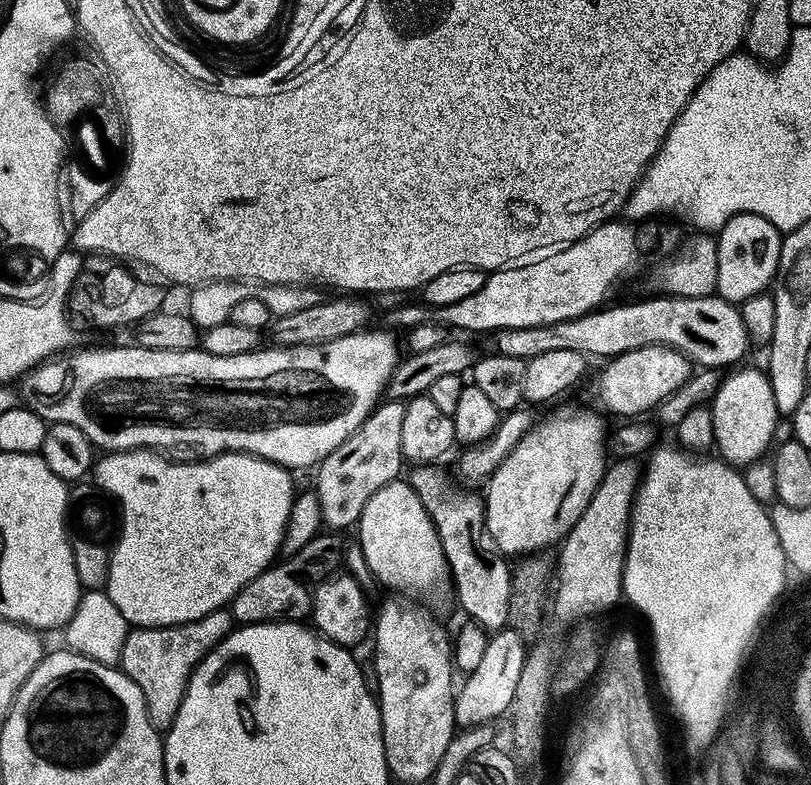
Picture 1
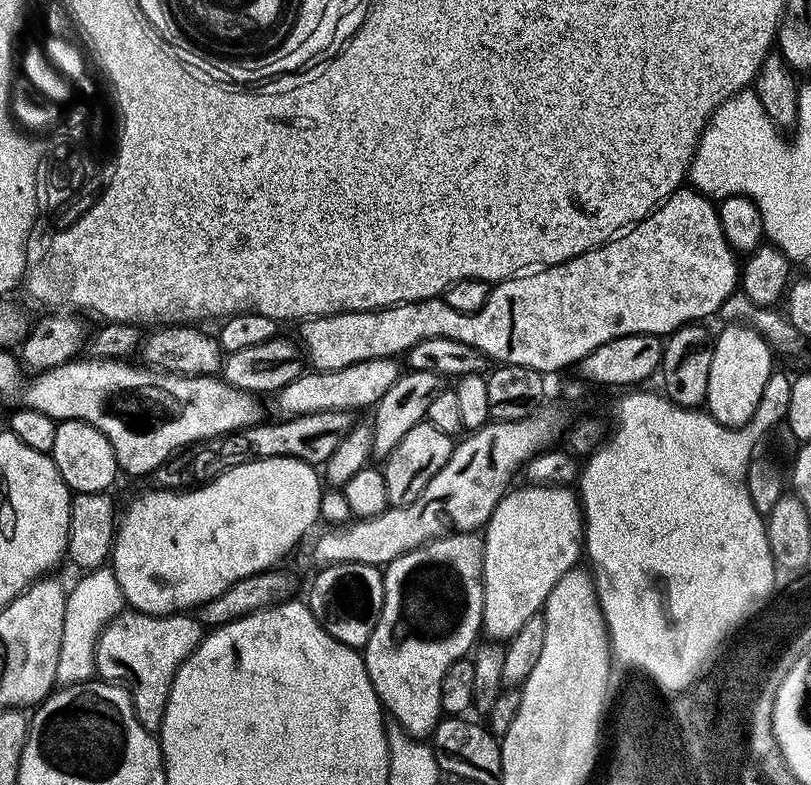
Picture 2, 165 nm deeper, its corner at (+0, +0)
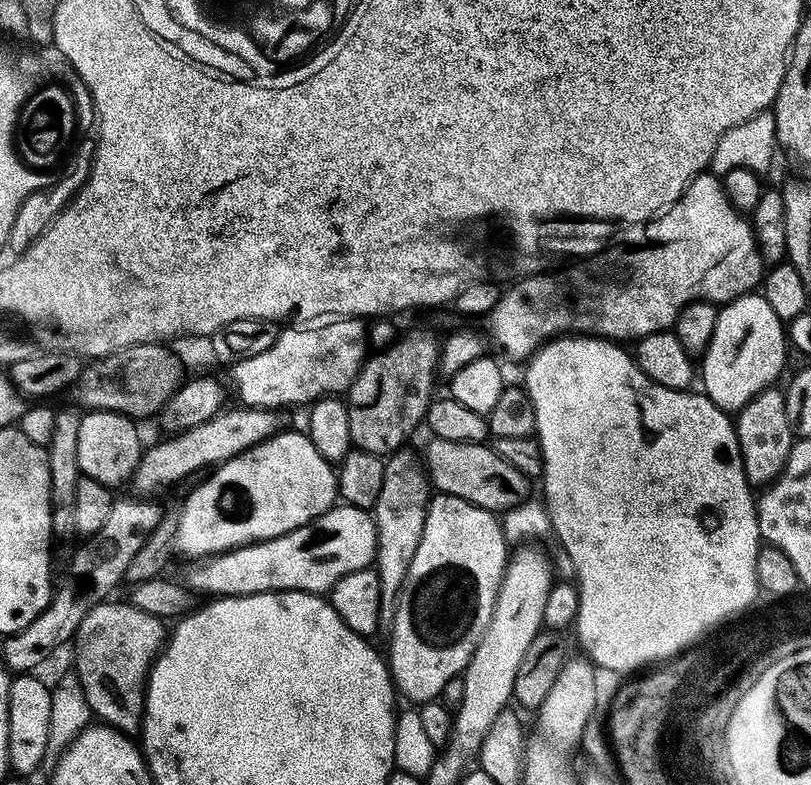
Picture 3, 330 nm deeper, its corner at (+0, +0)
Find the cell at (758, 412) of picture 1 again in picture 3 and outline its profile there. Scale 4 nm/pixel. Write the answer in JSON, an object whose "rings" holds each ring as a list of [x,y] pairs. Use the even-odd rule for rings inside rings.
{"rings":[[[763,294],[740,296],[720,308],[718,326],[705,350],[703,395],[729,414],[735,414],[750,403],[764,388],[777,383],[784,359],[790,353],[785,321],[774,314]]]}

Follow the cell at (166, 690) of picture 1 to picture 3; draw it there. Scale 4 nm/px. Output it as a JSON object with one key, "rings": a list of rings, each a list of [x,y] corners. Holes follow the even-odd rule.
{"rings":[[[105,602],[94,606],[90,614],[82,618],[82,626],[78,626],[74,637],[74,674],[80,680],[88,707],[92,709],[92,715],[97,721],[109,724],[125,734],[136,734],[141,731],[144,723],[144,689],[148,682],[148,672],[166,643],[166,624],[161,617],[146,614],[146,610],[138,610],[131,602],[112,603]]]}

